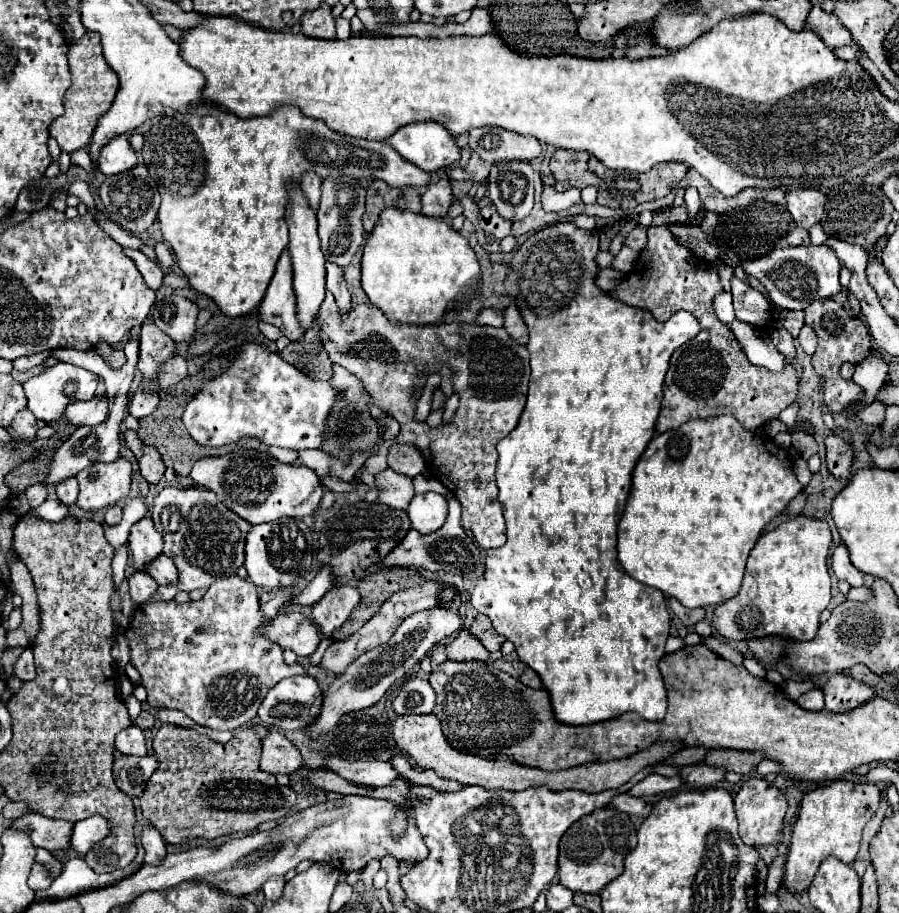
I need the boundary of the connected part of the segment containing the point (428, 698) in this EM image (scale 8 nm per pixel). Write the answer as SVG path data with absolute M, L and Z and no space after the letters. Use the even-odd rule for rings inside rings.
M425 678L407 680L391 702L395 714L429 714L433 712L435 692Z

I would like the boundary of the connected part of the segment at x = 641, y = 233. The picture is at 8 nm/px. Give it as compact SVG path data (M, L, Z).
M637 226L637 228L633 228L633 230L627 234L627 238L623 240L623 246L629 246L629 248L633 248L635 252L641 252L641 250L645 248L645 242L647 242L647 232Z

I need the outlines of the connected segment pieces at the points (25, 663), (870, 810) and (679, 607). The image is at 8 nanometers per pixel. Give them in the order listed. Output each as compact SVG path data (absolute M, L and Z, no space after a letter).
M25 650L19 658L17 658L17 662L15 662L15 666L13 666L13 674L19 678L19 680L33 680L35 678L35 666L33 666L33 652L31 650Z
M837 780L825 788L807 792L801 800L799 820L793 828L793 836L791 836L791 844L789 844L789 852L787 852L785 874L783 874L783 886L799 890L797 894L807 892L819 864L827 856L837 856L841 862L851 864L859 852L863 826L877 812L879 800L881 800L881 792L877 786L853 784L853 782L845 782L845 780Z
M675 598L669 600L669 606L671 606L671 610L677 614L677 618L679 618L685 626L693 626L695 622L699 622L699 620L705 618L705 610L703 610L703 608L697 608L697 610L685 608L685 606L683 606L679 600L675 600Z

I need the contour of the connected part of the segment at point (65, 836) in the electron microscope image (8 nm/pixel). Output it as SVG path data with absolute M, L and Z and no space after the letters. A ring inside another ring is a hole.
M33 812L23 818L17 818L17 828L25 830L37 848L45 848L53 852L53 850L69 848L69 832L73 830L73 824L65 820L45 818Z

